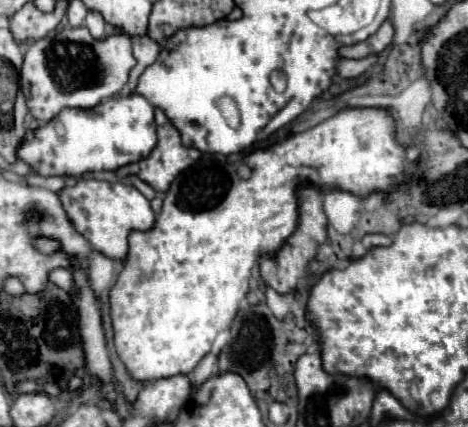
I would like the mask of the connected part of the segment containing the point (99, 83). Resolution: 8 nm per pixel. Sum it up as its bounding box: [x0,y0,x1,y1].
[21,27,137,123]

